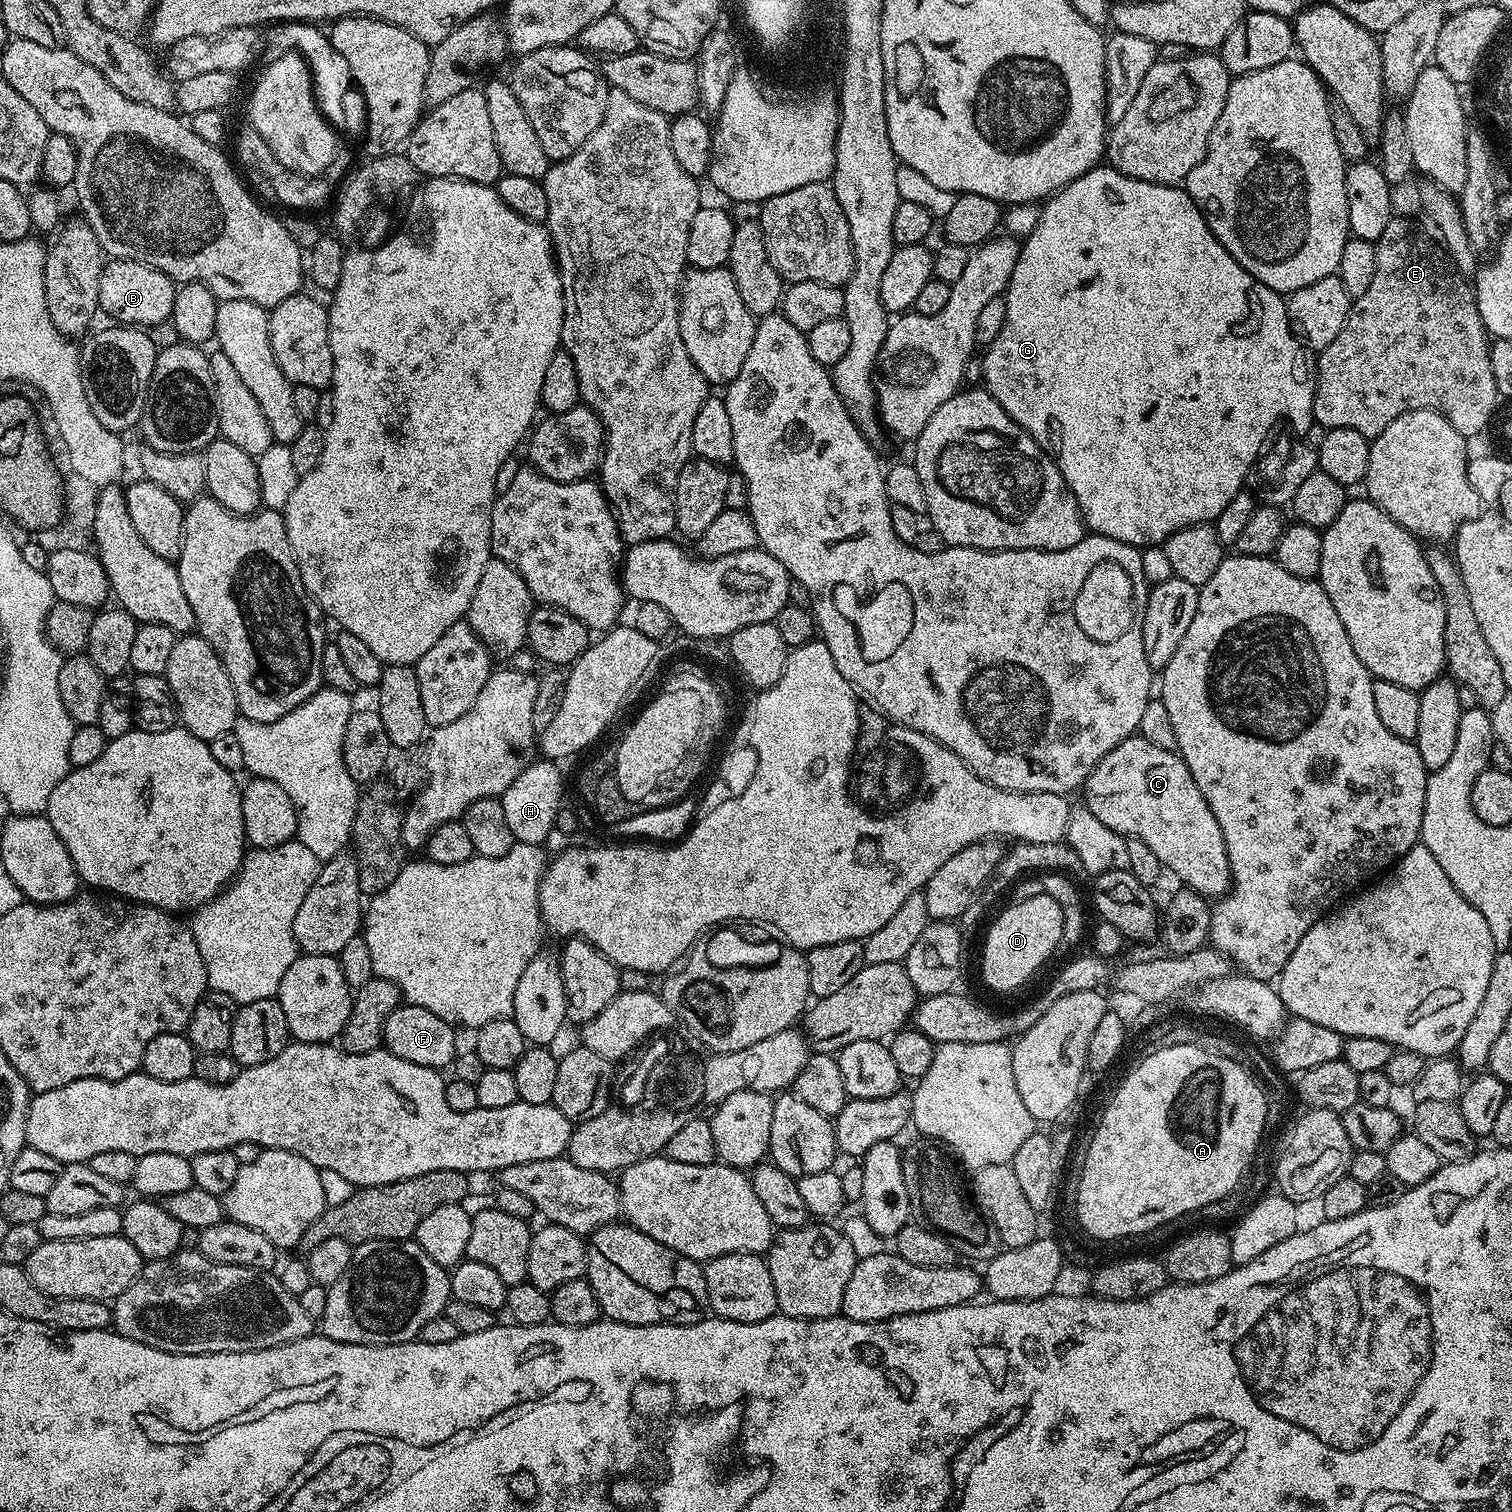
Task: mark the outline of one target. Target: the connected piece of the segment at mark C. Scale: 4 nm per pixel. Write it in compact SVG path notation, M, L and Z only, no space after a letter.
M1139 734L1124 739L1094 770L1088 775L1086 807L1098 822L1110 826L1119 836L1141 840L1154 850L1158 862L1180 879L1185 888L1192 888L1207 898L1219 898L1231 889L1232 871L1226 854L1226 842L1222 838L1222 830L1218 826L1218 818L1214 818L1214 810L1206 806L1206 798L1202 798L1202 790L1198 790L1198 782L1194 782L1194 774L1186 766L1179 752L1162 750L1162 746L1154 746L1154 742L1146 742Z

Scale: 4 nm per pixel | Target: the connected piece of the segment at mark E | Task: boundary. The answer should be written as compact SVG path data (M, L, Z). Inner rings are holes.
M1400 214L1393 215L1390 222L1386 222L1386 230L1382 230L1380 237L1374 242L1376 245L1376 257L1378 266L1374 270L1374 282L1370 282L1370 290L1366 294L1355 297L1352 301L1352 309L1348 311L1346 322L1342 330L1338 330L1338 338L1330 342L1319 353L1320 361L1314 364L1314 391L1312 394L1312 418L1315 423L1321 424L1327 430L1338 427L1349 427L1367 438L1374 438L1394 422L1403 412L1410 410L1422 410L1423 408L1435 408L1441 412L1459 432L1464 428L1473 428L1477 434L1484 432L1484 427L1492 420L1496 412L1498 397L1494 386L1494 370L1490 370L1490 337L1484 329L1482 318L1478 314L1476 305L1476 293L1473 285L1456 270L1456 265L1448 259L1447 255L1439 247L1436 248L1411 224L1403 220Z

